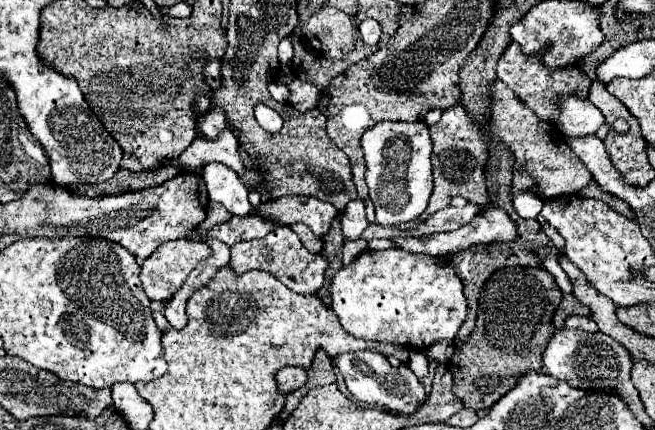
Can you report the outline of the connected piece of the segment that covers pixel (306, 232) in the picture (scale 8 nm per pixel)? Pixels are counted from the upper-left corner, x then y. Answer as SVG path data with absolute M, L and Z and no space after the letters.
M297 223L290 226L290 228L299 236L299 240L303 242L303 246L305 246L309 252L321 252L321 250L323 250L321 238L315 236L306 225Z

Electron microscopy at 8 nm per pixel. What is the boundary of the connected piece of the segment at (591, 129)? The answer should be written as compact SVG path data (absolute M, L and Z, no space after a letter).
M575 94L565 96L565 98L557 98L555 104L559 110L555 124L569 138L591 136L605 124L599 108L595 108L589 100L583 100Z

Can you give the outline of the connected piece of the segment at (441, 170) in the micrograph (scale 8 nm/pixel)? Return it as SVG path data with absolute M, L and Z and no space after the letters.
M455 104L447 112L443 112L441 120L429 126L431 142L433 142L433 176L435 188L425 208L423 216L417 222L423 222L427 216L435 214L441 208L451 204L451 198L461 196L471 204L483 204L487 200L487 186L483 184L483 164L487 162L487 148L483 148L483 140L479 140L479 132L475 132L475 124L467 120L467 112L463 112L463 104Z

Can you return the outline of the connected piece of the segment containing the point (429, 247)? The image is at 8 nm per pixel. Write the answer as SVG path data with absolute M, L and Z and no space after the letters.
M487 208L485 212L477 214L469 224L465 224L459 230L453 232L445 232L445 234L431 234L431 236L421 236L421 238L399 238L397 244L403 250L409 252L419 252L419 254L429 254L429 256L445 256L449 252L459 252L465 248L471 248L475 244L489 244L489 242L507 242L513 240L517 234L515 224L511 222L511 218L499 210L499 208Z

